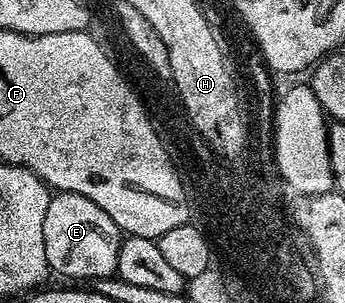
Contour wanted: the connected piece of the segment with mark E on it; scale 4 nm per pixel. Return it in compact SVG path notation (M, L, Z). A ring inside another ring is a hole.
M56 192L50 206L46 206L42 242L46 242L46 262L55 275L57 272L60 276L69 276L72 282L91 282L116 275L121 239L122 233L114 218L110 218L98 202L82 198L82 194Z

